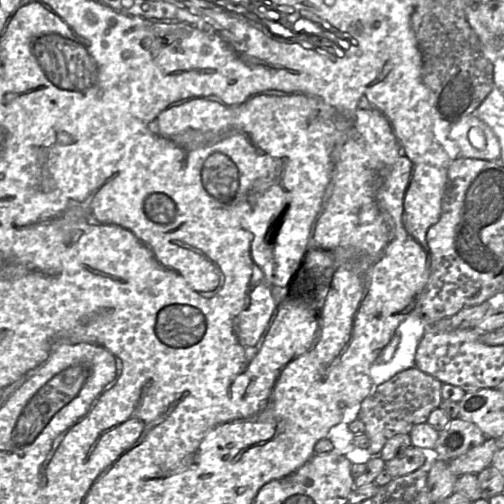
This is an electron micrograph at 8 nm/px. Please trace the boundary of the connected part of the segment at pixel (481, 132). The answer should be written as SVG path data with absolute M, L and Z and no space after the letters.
M474 115L452 124L449 135L460 148L460 157L497 161L501 156L500 143L492 129Z

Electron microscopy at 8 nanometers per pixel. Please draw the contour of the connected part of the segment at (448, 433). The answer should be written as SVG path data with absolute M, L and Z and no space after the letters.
M453 418L439 432L434 449L428 453L428 461L439 459L450 462L486 440L485 434L472 422Z

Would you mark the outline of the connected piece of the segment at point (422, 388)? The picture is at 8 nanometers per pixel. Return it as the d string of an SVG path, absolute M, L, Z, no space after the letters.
M414 367L401 371L380 384L360 403L359 419L365 425L370 440L369 452L372 457L380 456L385 443L397 434L407 434L413 427L425 423L431 412L438 408L443 400L442 382L430 374Z

